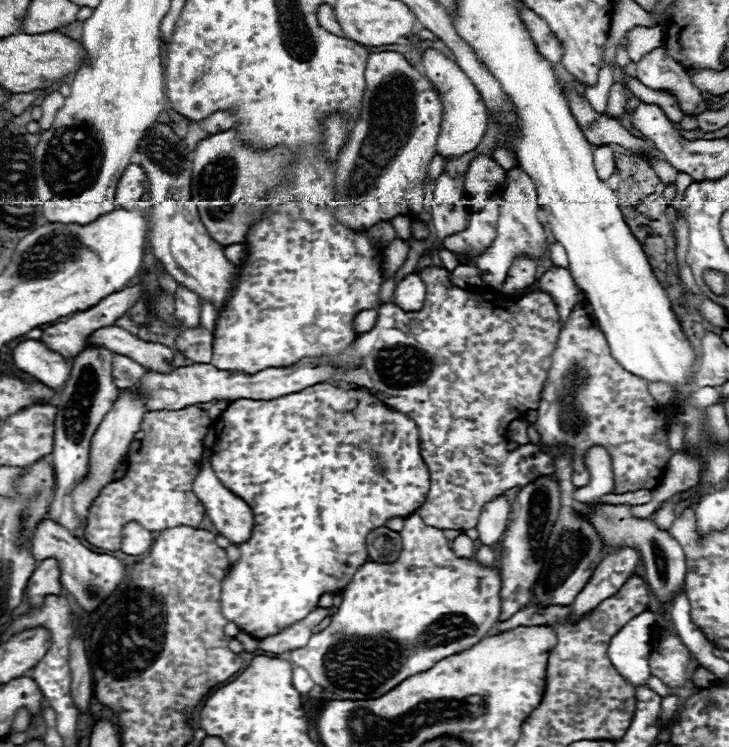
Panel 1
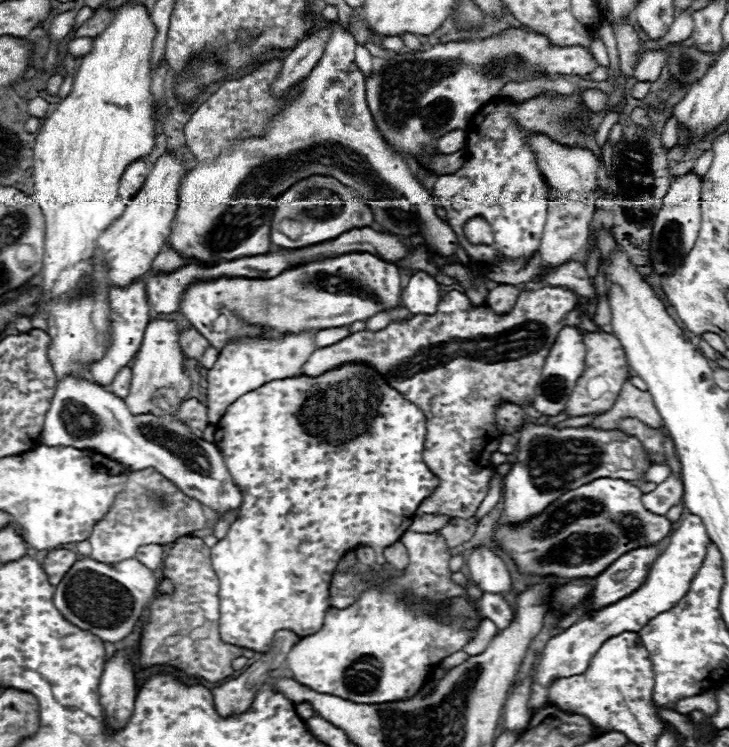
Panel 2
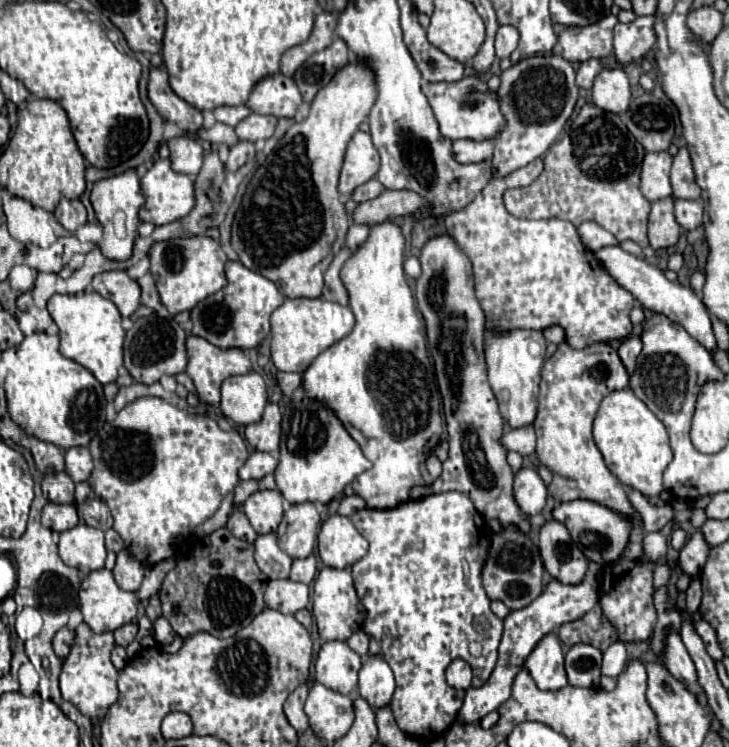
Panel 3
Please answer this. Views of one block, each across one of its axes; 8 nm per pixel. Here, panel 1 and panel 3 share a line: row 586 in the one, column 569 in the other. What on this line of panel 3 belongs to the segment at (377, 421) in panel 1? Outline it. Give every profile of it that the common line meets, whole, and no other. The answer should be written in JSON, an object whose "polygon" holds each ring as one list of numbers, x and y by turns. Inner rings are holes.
{"polygon":[[538,158,502,180,492,178,474,202,444,218,446,232,472,262,476,298,486,314,486,328,502,334,516,328,544,330,558,324,566,330,566,342,572,348,630,336,628,314,634,298,582,244,576,226,558,218,520,220,504,208,504,190,522,186,524,180,534,180,540,172,542,160]]}

